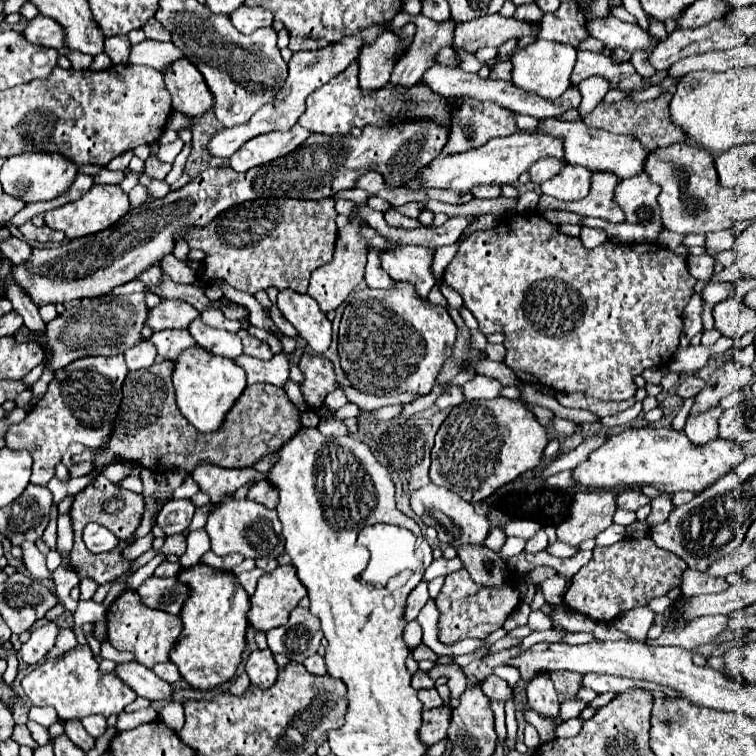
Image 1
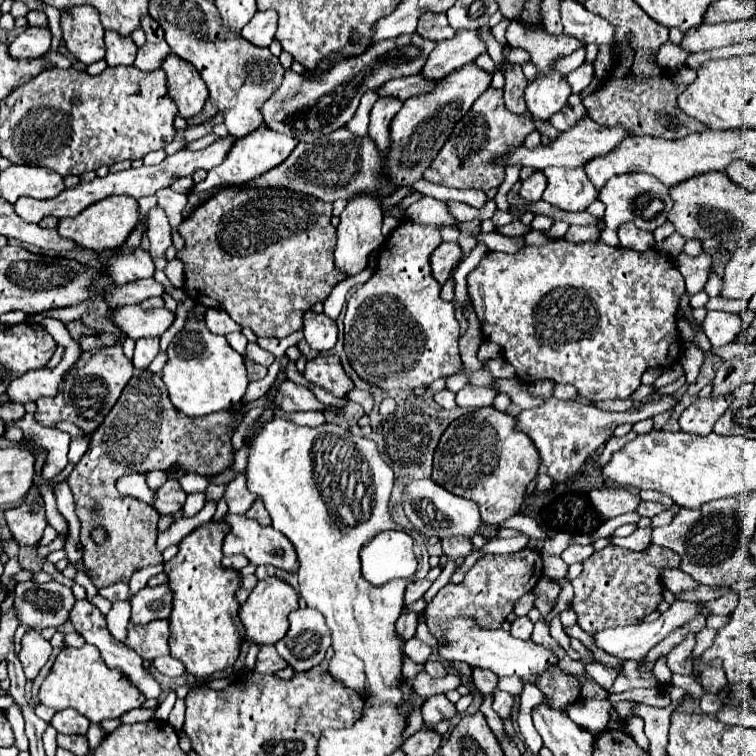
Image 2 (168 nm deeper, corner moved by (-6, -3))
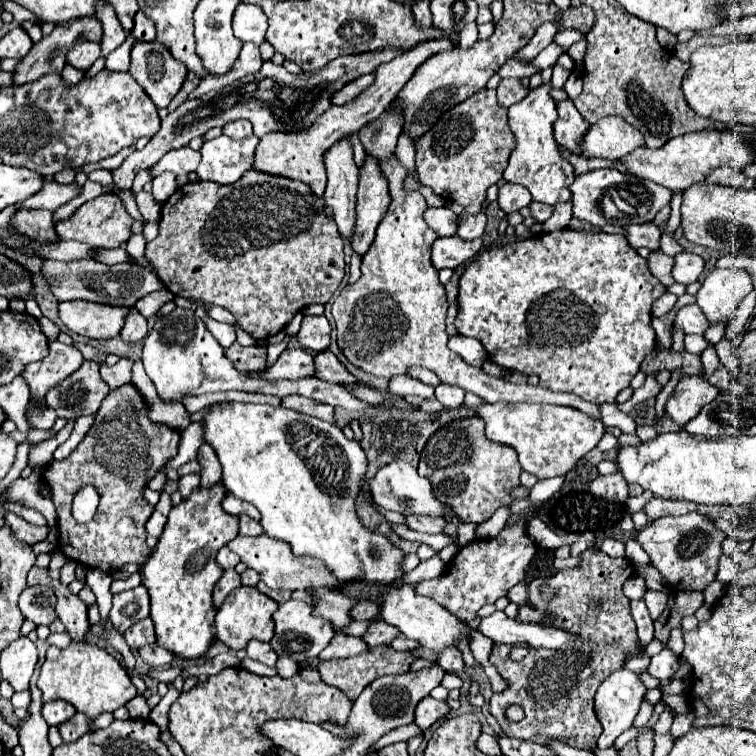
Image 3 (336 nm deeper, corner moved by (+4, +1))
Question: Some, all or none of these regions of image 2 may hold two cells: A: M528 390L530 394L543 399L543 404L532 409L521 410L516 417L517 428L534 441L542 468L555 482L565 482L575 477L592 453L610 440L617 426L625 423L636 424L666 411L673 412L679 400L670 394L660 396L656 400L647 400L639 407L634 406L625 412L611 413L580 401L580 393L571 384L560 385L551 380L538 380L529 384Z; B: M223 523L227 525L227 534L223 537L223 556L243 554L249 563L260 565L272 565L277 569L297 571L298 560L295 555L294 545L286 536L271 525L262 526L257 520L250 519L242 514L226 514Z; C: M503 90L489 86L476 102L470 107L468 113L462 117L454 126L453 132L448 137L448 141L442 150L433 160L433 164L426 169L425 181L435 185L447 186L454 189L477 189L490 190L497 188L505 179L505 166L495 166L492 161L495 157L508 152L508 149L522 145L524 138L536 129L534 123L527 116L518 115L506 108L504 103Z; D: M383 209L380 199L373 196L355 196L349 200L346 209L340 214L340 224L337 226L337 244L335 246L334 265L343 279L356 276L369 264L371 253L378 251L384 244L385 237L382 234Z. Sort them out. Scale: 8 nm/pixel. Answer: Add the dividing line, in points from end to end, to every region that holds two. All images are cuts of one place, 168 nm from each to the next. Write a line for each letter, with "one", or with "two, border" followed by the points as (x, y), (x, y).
A: two, border (555, 384), (553, 393), (557, 397), (562, 400), (579, 400)
B: one
C: one
D: one

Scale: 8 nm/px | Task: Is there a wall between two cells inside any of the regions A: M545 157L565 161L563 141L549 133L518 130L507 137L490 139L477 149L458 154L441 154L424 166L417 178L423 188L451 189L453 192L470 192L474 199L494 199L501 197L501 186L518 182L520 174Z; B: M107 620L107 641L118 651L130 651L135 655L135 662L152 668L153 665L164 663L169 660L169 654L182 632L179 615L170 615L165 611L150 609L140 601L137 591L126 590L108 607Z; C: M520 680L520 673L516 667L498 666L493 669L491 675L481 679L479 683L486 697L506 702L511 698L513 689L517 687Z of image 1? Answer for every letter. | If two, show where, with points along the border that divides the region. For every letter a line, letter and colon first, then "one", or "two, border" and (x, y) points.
A: two, border (500, 186), (495, 184), (475, 184), (470, 191)
B: one
C: two, border (493, 672), (503, 678), (512, 689)

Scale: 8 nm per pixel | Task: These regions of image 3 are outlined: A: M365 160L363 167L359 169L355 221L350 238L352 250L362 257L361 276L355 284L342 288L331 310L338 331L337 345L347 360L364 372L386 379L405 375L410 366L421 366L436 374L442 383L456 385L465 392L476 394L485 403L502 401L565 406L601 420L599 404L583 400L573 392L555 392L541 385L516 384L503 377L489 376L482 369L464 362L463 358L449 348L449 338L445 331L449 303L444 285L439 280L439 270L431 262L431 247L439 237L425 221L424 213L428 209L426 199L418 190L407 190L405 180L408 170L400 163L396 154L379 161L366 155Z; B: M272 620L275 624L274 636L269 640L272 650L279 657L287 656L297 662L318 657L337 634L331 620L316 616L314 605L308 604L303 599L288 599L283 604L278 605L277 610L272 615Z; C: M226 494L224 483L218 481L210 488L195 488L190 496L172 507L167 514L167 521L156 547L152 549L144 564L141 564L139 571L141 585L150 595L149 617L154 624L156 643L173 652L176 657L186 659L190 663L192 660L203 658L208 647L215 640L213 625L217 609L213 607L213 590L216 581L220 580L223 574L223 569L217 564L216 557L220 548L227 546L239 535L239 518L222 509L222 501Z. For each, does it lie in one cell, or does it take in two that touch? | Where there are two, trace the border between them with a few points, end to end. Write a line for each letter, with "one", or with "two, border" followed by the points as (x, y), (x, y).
A: two, border (378, 161), (379, 171), (387, 183), (390, 200), (375, 227), (373, 241), (363, 257)
B: one
C: one

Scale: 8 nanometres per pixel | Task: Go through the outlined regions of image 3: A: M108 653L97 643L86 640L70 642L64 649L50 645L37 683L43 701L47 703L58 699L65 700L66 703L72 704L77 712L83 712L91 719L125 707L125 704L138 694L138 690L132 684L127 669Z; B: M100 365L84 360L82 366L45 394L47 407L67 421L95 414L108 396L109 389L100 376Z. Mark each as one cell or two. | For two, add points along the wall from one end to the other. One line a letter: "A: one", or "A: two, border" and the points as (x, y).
A: one
B: one

